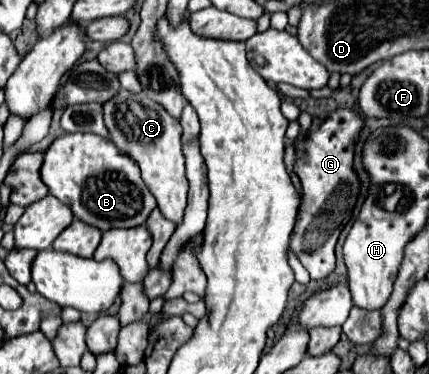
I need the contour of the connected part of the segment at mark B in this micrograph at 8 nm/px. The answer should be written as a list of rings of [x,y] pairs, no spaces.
[[[92,133],[62,135],[44,151],[40,177],[50,195],[64,201],[80,221],[98,227],[100,231],[112,227],[144,225],[148,215],[156,209],[156,199],[140,179],[138,165],[124,157],[110,139]]]

